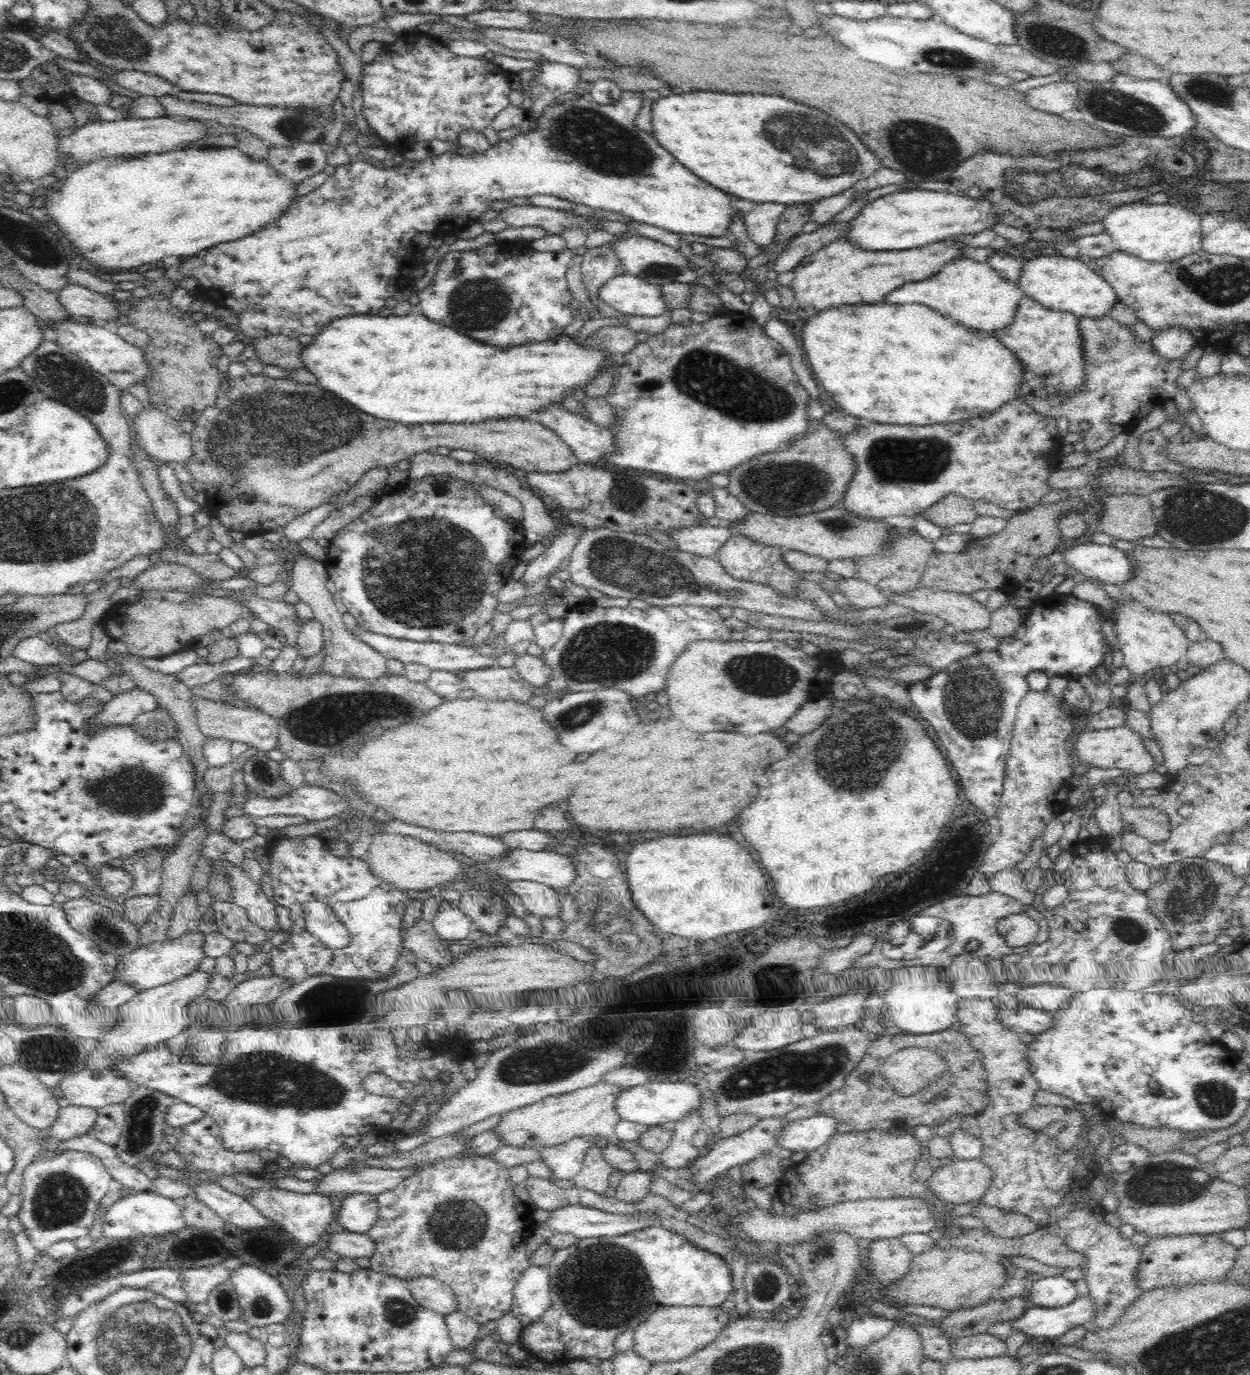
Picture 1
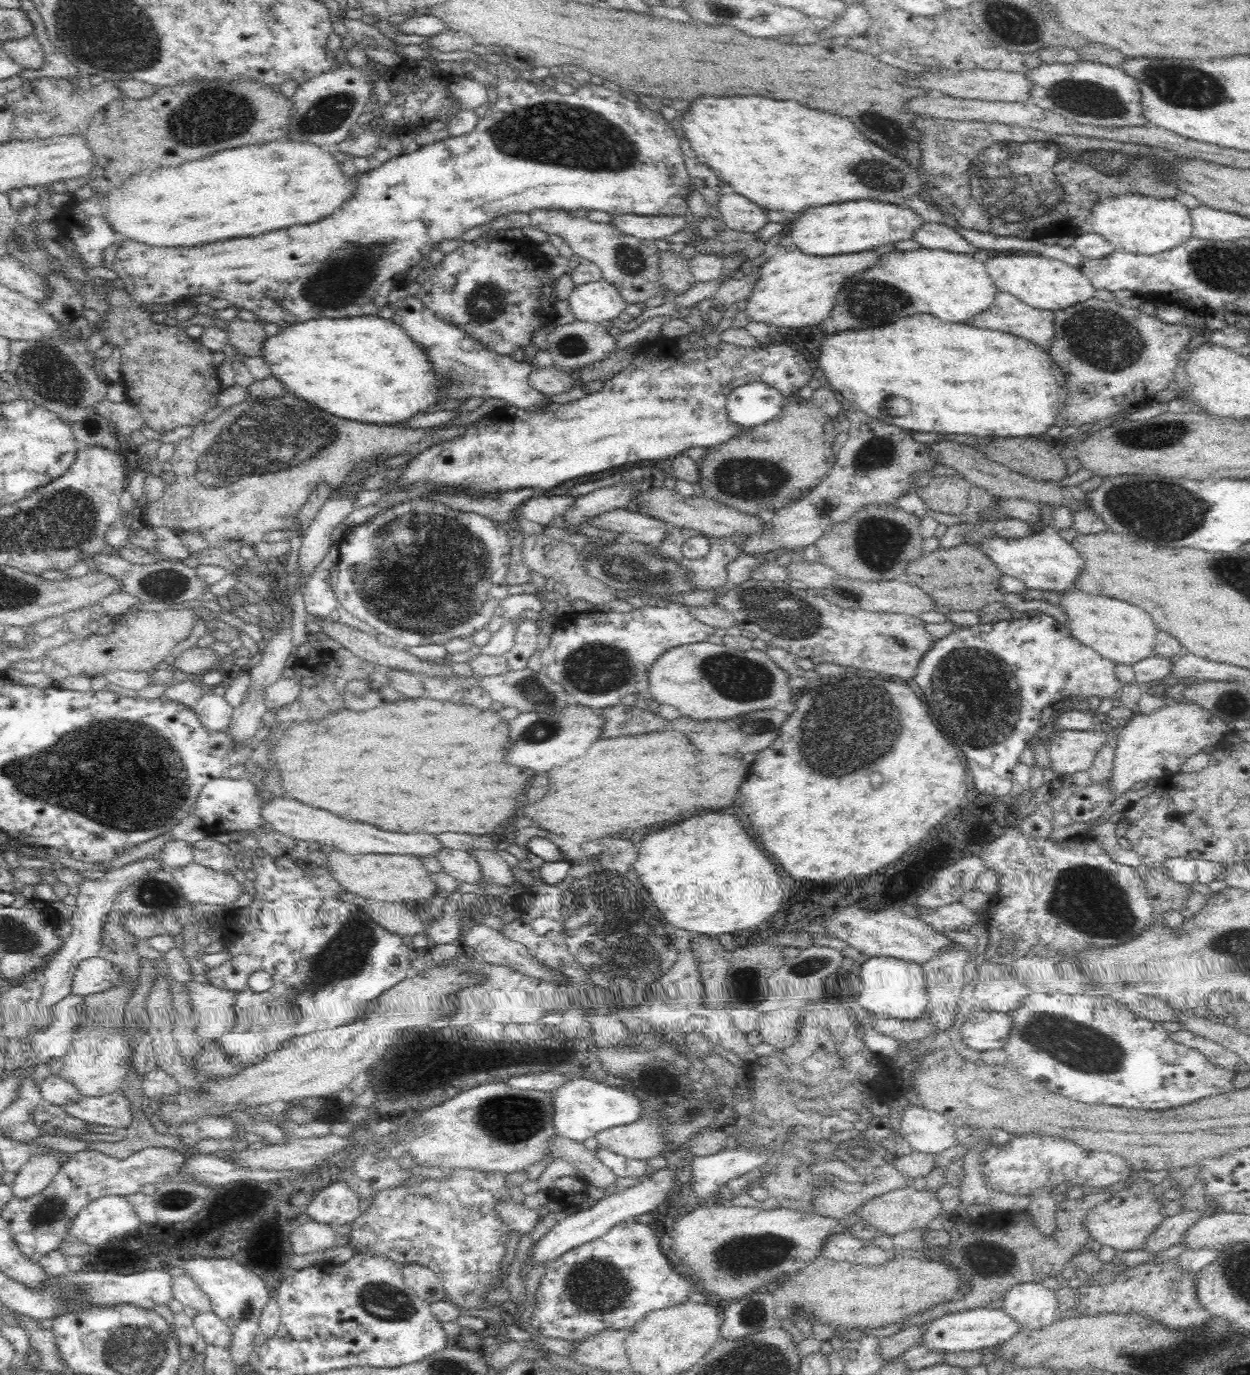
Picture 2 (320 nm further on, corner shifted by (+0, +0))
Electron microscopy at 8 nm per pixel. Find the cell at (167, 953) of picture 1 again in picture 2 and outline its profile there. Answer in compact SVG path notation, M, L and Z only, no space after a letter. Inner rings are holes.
M102 957L87 958L78 964L72 975L70 994L88 996L120 984L119 969Z

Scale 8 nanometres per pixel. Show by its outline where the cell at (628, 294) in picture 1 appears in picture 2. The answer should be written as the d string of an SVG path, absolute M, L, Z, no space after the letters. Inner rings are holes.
M602 279L575 286L567 301L574 320L587 323L612 320L626 308L618 289Z

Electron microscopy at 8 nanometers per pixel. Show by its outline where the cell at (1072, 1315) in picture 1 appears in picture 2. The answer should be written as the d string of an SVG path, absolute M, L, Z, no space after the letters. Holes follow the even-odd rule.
M997 1305L985 1306L974 1310L949 1313L926 1323L926 1330L922 1332L922 1340L918 1344L944 1354L980 1351L982 1348L999 1345L1004 1340L1010 1340L1021 1329Z

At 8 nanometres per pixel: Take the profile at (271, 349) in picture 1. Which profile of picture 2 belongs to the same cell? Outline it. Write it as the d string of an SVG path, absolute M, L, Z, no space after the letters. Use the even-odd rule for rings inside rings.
M238 317L227 322L224 330L227 344L242 357L260 356L263 343L269 338L264 332L263 323L248 322Z

